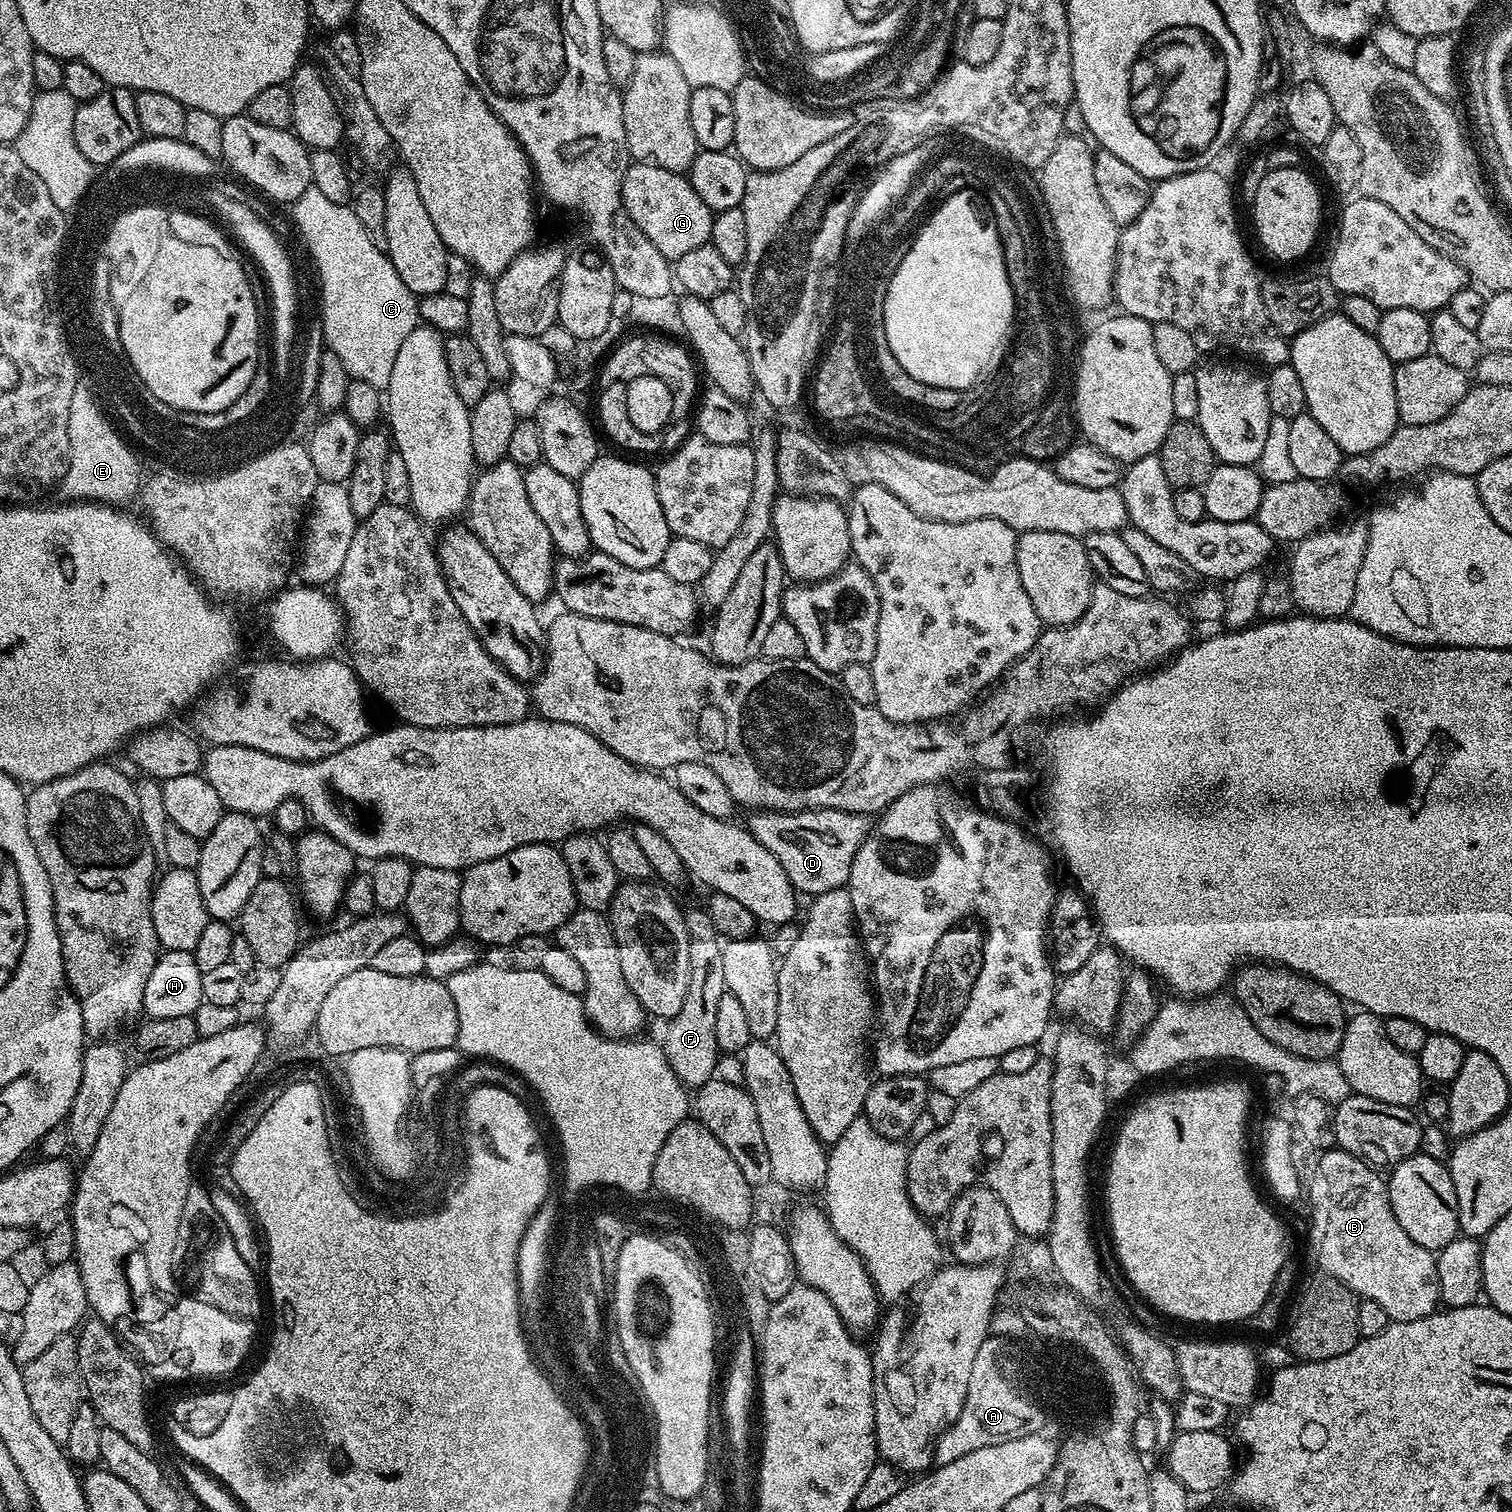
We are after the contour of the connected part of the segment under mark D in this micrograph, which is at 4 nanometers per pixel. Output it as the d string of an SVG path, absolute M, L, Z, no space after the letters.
M761 809L749 816L751 817L746 821L748 831L778 858L797 893L810 894L809 896L820 895L847 883L854 854L872 830L871 821L865 813L840 809L816 809L808 812L773 812L772 809Z

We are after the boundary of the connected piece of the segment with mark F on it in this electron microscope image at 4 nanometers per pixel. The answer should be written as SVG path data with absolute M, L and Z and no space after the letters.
M703 907L687 909L684 912L684 921L690 942L690 986L686 986L686 998L682 1001L682 1010L678 1010L678 1014L674 1014L665 1023L668 1025L664 1028L662 1047L674 1074L683 1082L685 1088L695 1090L702 1087L706 1081L713 1079L716 1074L718 1049L714 1038L714 1018L718 1014L718 1001L722 999L727 984L724 979L725 971L722 970L724 944L722 939L720 940L721 929L712 925L712 919Z

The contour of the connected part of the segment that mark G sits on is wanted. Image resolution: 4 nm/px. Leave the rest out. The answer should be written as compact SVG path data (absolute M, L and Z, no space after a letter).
M632 162L624 172L620 197L632 226L640 230L670 262L709 243L714 214L702 198L694 194L687 175L662 170L653 164Z

